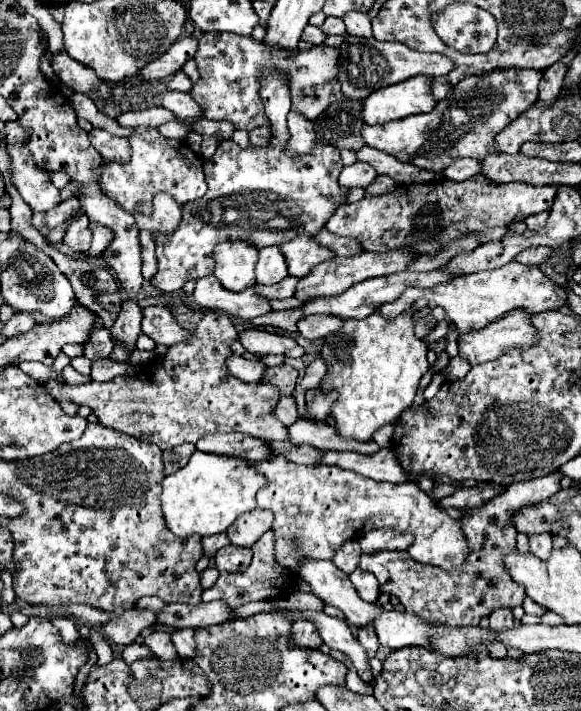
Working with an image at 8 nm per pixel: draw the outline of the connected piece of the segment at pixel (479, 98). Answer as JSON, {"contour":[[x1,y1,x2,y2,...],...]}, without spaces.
{"contour":[[497,69,491,73,485,73,481,77,465,77,445,99,441,99,431,113,419,113,405,117,401,121,383,123,381,127,363,127,363,139,369,147,375,147,379,151,385,151,387,155,393,155,395,159,403,163,417,165,427,171,445,171,453,159,459,157,473,157,473,159,485,159,485,155,497,153,497,147,493,147,493,135,497,131,503,131,511,121,515,121,529,105,537,101,537,87,541,81,541,71,537,69]]}

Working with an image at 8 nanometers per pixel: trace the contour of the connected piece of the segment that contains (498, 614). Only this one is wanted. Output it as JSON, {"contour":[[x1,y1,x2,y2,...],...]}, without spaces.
{"contour":[[497,609,497,611,493,611,493,615,491,615,489,619,491,619,491,629,493,629,493,631,511,629,513,623,515,623,511,609]]}

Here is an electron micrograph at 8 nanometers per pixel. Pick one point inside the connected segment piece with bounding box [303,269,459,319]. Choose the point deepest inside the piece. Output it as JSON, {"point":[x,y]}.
{"point":[358,301]}

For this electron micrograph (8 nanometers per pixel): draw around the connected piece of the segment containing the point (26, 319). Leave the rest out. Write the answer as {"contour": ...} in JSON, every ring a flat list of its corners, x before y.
{"contour":[[15,313,3,327,3,335,5,337,11,337,11,335,17,335,21,331,29,331,37,325,37,321,31,317,31,315,23,315,23,313]]}

